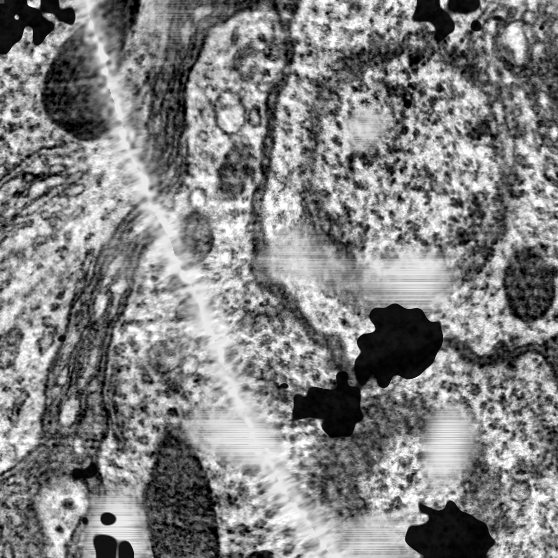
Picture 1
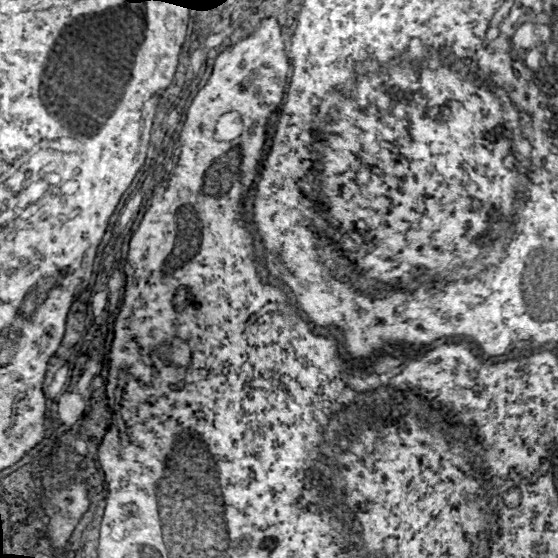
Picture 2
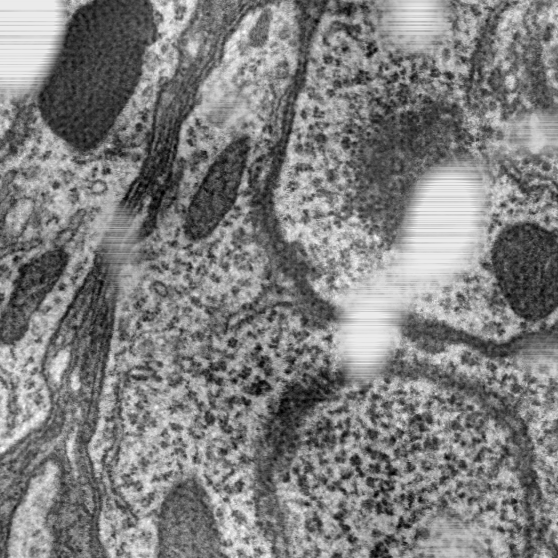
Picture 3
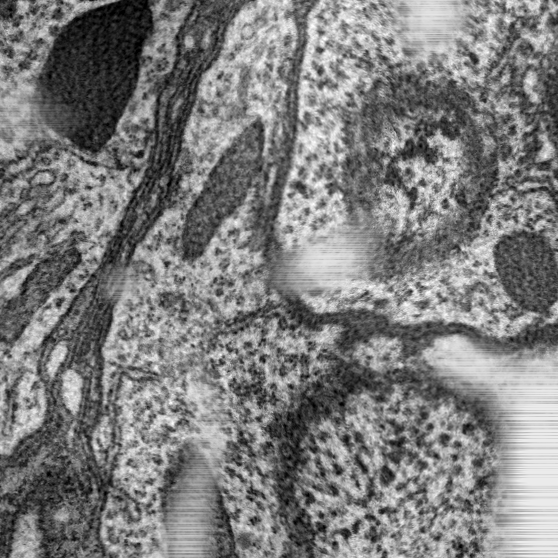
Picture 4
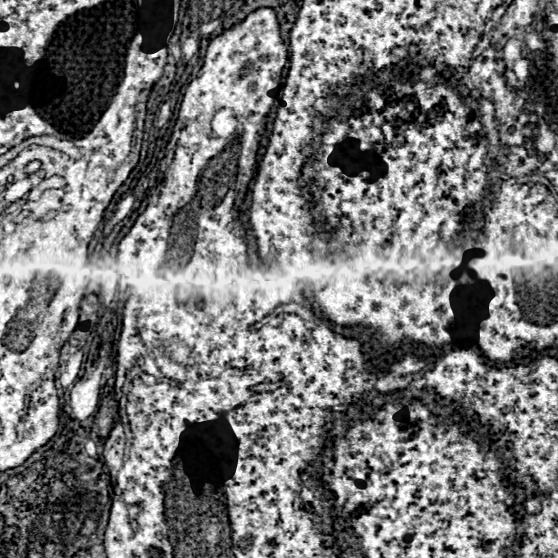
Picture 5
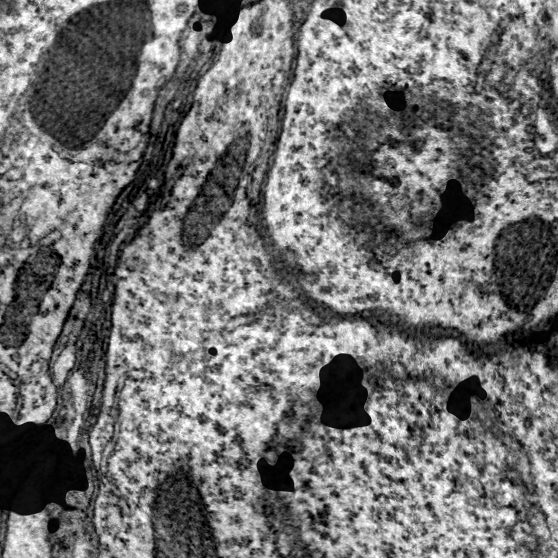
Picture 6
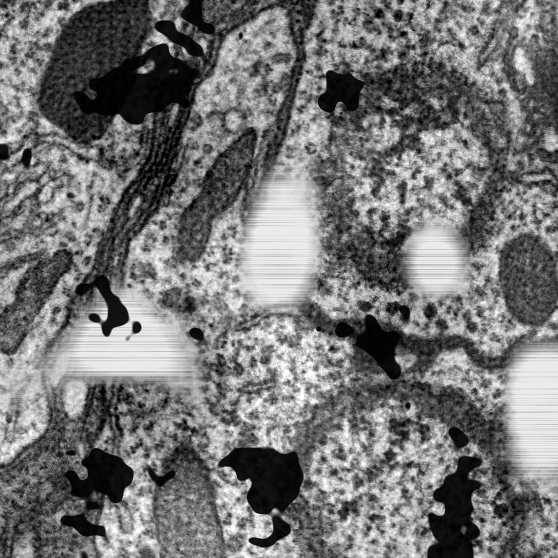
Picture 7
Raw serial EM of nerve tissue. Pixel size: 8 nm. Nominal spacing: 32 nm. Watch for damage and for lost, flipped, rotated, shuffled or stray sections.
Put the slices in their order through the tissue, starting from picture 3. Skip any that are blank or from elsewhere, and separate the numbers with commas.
3, 6, 4, 7, 5, 2, 1

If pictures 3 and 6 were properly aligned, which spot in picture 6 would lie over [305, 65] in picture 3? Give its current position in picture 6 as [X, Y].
[299, 59]

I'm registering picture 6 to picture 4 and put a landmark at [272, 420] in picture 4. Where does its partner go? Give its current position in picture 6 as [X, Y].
[283, 418]

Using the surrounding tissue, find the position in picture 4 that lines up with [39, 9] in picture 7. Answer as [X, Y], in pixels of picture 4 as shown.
[32, 21]

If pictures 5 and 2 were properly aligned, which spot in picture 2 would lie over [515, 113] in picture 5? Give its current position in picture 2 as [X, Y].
[529, 107]

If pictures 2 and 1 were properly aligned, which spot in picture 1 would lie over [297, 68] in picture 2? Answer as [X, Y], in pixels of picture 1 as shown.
[299, 49]

